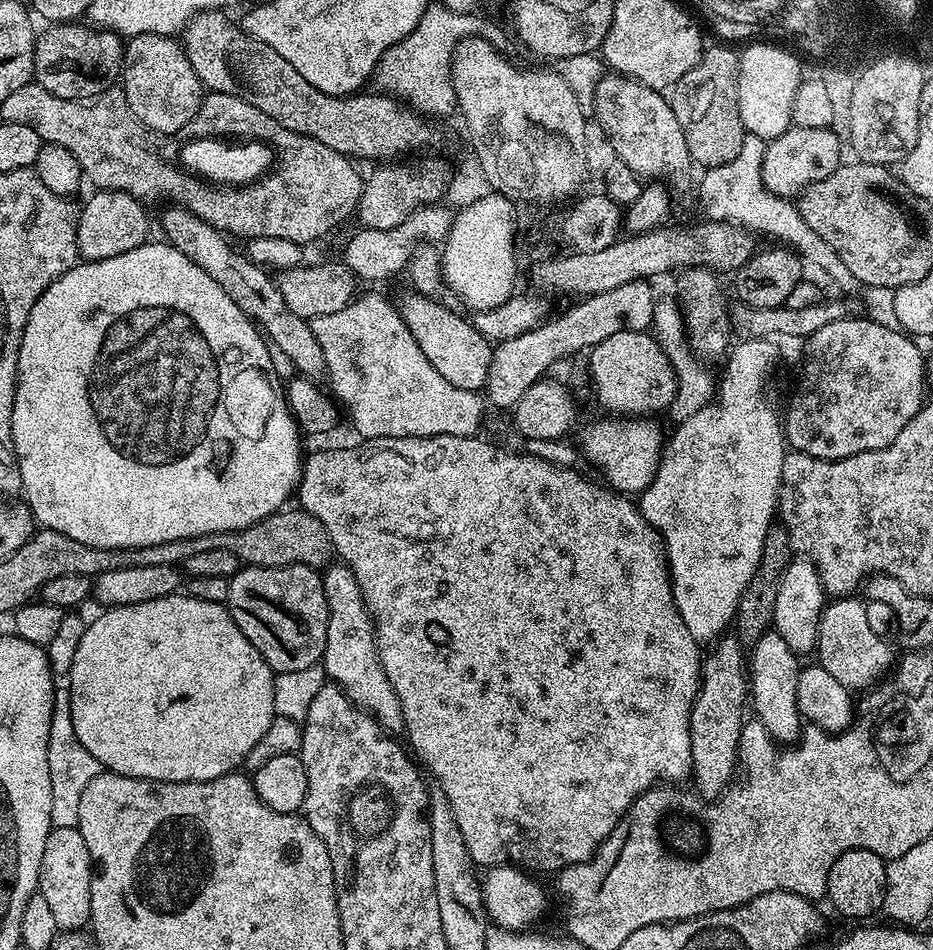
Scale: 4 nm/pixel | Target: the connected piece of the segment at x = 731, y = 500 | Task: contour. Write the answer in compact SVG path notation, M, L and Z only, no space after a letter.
M745 340L739 341L740 345L733 347L727 353L728 369L724 372L724 377L719 377L718 391L713 399L708 401L698 414L686 418L681 424L675 425L673 436L667 437L662 449L660 465L643 492L638 496L638 507L646 522L655 528L664 542L664 554L668 558L668 574L672 577L672 601L686 626L690 630L690 638L694 638L701 646L711 645L729 631L730 625L736 619L736 607L738 598L742 590L746 590L746 582L750 582L750 577L754 570L758 570L758 558L762 558L762 546L768 533L768 529L774 523L774 517L778 512L778 501L780 498L780 475L782 474L782 462L786 455L786 437L782 427L782 416L778 411L772 409L772 404L768 401L768 375L772 372L772 367L776 364L776 348L772 340Z

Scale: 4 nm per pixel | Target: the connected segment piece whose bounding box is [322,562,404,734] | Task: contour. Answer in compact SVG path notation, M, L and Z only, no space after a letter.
M333 562L323 569L324 593L328 599L328 625L326 626L326 646L324 647L324 674L331 683L340 685L359 708L369 712L385 732L404 732L402 706L386 670L382 668L380 655L376 649L376 626L362 598L362 590L354 574L343 562Z

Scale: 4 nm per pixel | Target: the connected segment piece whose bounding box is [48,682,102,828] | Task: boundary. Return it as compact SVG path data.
M67 683L55 685L54 706L50 718L50 742L48 761L50 762L50 818L53 828L78 828L78 806L82 803L82 790L101 772L98 758L78 742L74 734L74 718L70 718L70 690Z

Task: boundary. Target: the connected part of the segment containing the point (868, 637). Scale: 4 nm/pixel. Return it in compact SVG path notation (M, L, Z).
M851 595L825 603L816 635L814 656L833 678L842 682L842 686L849 690L864 690L873 682L879 681L887 673L884 671L888 667L888 671L893 667L894 656L892 660L891 646L872 629L872 624L868 621L869 605L863 599L856 599L855 595Z

